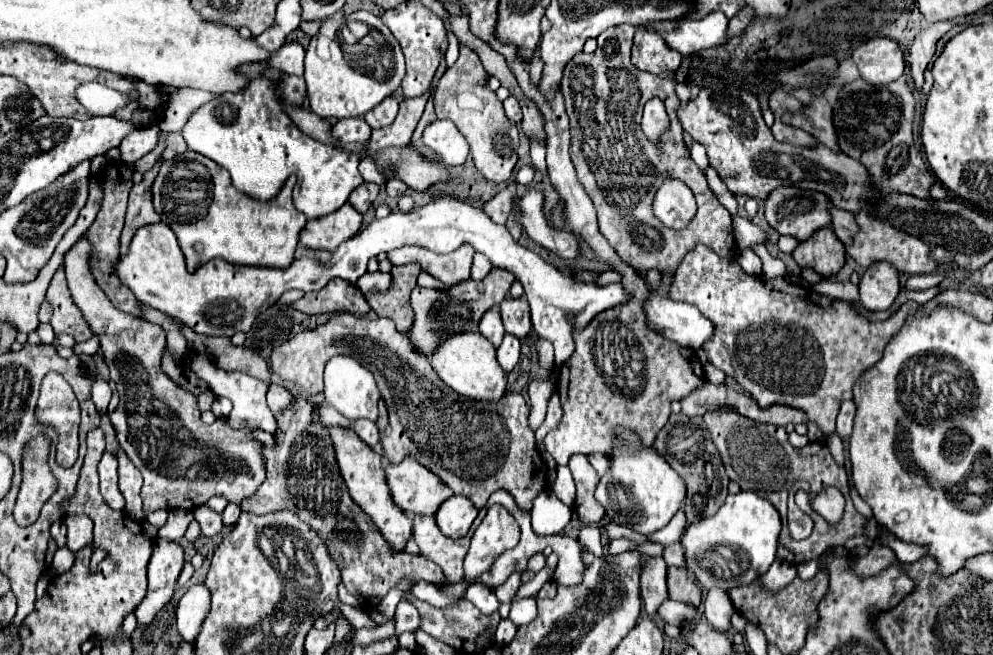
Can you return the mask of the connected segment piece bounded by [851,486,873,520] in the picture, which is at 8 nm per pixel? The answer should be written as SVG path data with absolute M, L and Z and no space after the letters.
M851 486L851 498L853 498L853 502L855 502L855 508L857 508L857 510L867 518L867 520L873 520L873 510L871 510L863 500L861 500L861 496L857 494L857 490L855 490L853 486Z

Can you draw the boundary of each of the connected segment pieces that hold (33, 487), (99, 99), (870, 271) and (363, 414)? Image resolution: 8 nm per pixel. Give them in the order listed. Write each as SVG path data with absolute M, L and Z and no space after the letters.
M43 436L33 438L23 456L23 484L15 504L15 520L21 526L33 524L39 516L43 502L55 490L55 478L47 466L49 440Z
M99 82L79 84L75 94L77 94L79 104L85 106L85 110L89 110L91 116L111 116L115 114L115 110L125 108L129 102L135 102L139 96L137 90L129 90L123 94Z
M875 262L861 276L859 302L871 312L887 310L895 302L899 290L897 270L893 270L887 262Z
M333 356L325 366L325 400L329 406L337 408L345 418L359 420L369 418L377 420L377 402L379 402L379 388L373 380L373 374L365 370L355 358L351 356Z

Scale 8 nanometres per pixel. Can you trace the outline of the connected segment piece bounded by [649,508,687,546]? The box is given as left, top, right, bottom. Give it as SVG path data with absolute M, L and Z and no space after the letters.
M681 508L681 510L673 516L673 520L671 520L661 532L651 534L649 540L651 540L651 542L659 542L659 544L669 546L669 544L681 542L683 534L685 534L685 528L687 528L687 520L685 520L685 510Z

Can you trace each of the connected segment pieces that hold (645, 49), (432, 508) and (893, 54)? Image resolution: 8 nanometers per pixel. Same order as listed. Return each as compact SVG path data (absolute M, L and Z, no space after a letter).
M647 30L635 32L631 62L639 70L647 70L651 74L675 72L681 64L681 58L683 56L677 54L677 50L667 46L667 42L663 40L661 34L647 32Z
M405 458L401 464L389 464L385 472L391 496L405 512L435 516L437 508L453 496L441 478L413 458Z
M871 38L853 50L853 60L861 78L871 86L885 86L897 80L905 70L899 44L891 38Z

